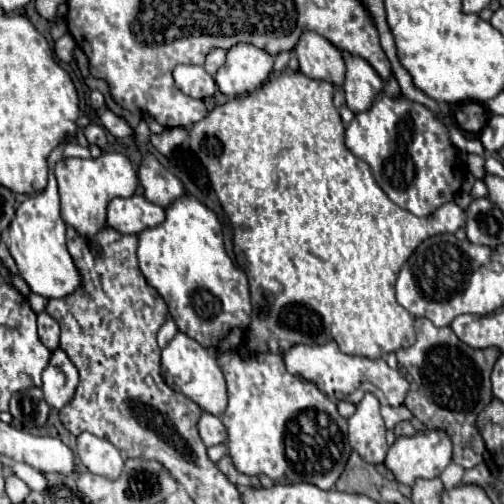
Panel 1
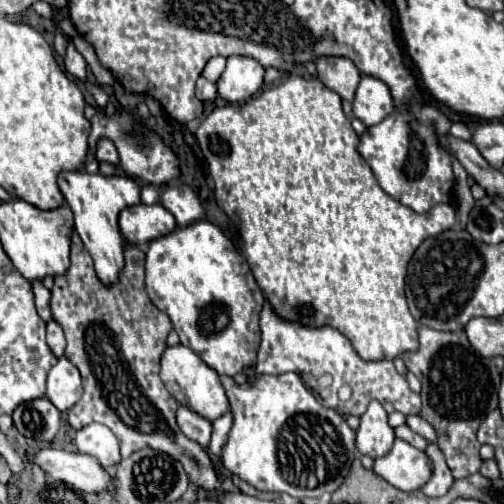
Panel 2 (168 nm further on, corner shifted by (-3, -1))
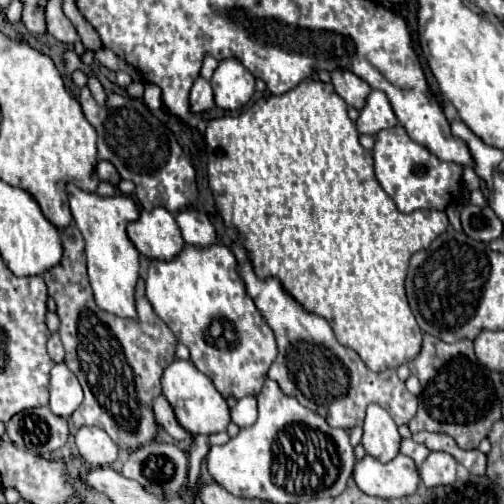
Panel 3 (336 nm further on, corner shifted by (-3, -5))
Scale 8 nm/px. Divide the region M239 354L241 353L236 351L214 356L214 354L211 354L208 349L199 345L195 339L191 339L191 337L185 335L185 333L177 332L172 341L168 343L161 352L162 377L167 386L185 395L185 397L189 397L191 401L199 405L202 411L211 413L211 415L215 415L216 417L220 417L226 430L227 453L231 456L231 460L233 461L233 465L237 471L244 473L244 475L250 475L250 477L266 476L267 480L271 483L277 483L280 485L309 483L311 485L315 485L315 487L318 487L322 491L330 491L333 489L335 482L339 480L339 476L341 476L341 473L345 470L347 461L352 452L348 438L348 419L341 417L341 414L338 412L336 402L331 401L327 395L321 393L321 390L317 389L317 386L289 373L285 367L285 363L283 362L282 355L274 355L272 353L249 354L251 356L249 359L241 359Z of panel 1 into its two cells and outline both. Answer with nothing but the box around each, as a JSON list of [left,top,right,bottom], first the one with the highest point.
[[161,332,228,417],[216,351,352,491]]

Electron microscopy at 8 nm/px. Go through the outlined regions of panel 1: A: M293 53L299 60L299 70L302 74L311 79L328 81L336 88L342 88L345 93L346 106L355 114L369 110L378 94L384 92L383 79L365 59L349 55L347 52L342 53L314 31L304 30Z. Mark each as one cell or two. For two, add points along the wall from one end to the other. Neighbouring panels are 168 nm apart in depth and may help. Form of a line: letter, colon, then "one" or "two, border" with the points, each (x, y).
A: two, border (343, 53), (341, 56), (345, 65), (345, 73), (342, 87)

